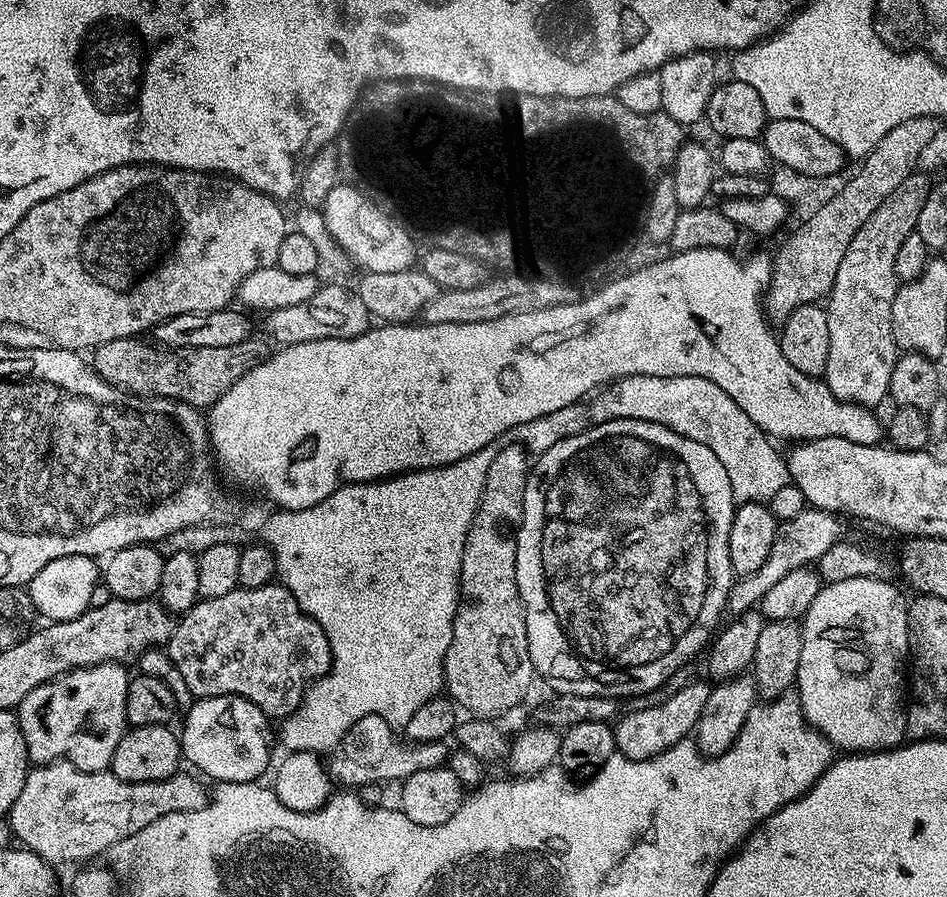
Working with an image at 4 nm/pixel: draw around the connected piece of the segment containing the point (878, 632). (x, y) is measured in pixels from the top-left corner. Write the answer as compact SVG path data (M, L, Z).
M856 577L825 583L802 616L802 658L794 688L808 725L844 754L886 752L906 740L909 601L887 582Z

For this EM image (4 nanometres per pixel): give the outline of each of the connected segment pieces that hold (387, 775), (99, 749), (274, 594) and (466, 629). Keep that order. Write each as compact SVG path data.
M367 716L354 722L339 746L332 749L326 760L326 769L331 779L340 786L380 786L383 780L403 782L410 778L410 774L418 774L418 770L445 767L450 755L448 746L442 740L411 743L401 738L397 729L390 727L382 718Z
M99 664L93 668L76 668L62 674L38 690L30 690L22 698L18 709L22 738L26 738L28 759L33 765L50 764L54 760L69 760L83 772L102 772L112 767L114 750L126 731L127 688L130 681L129 669L123 664Z
M279 582L257 588L238 586L230 590L230 594L218 598L197 599L191 610L179 617L166 651L174 666L178 666L178 674L182 674L193 697L245 696L269 718L290 715L302 702L308 685L325 676L332 665L332 651L322 626L301 610L294 594Z
M508 442L505 448L501 447L497 451L494 462L490 462L490 474L486 474L484 493L462 550L462 603L456 609L454 634L450 650L446 650L444 659L444 688L463 711L464 708L468 711L465 713L476 718L500 718L503 712L510 711L527 694L528 687L534 681L530 646L526 642L524 603L520 597L520 583L516 580L516 529L519 528L524 513L524 491L529 471L529 453L519 443Z

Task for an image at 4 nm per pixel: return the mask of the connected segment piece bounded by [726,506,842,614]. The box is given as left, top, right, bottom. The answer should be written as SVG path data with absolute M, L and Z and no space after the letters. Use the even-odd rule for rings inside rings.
M811 506L805 507L805 509L805 512L796 512L789 520L781 519L777 523L774 543L770 546L770 555L766 558L766 562L762 562L761 569L754 570L754 574L739 577L733 583L728 592L728 603L726 605L729 613L739 614L753 611L759 605L760 600L786 574L793 573L794 570L799 568L815 565L826 550L830 550L834 544L842 540L837 513L824 512L821 508Z

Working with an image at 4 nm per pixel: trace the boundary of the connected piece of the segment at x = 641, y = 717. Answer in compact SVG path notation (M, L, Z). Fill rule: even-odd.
M688 684L665 698L661 704L649 703L646 710L631 710L615 721L617 753L631 760L649 760L670 750L680 740L687 740L695 733L702 714L702 706L708 701L709 685Z

